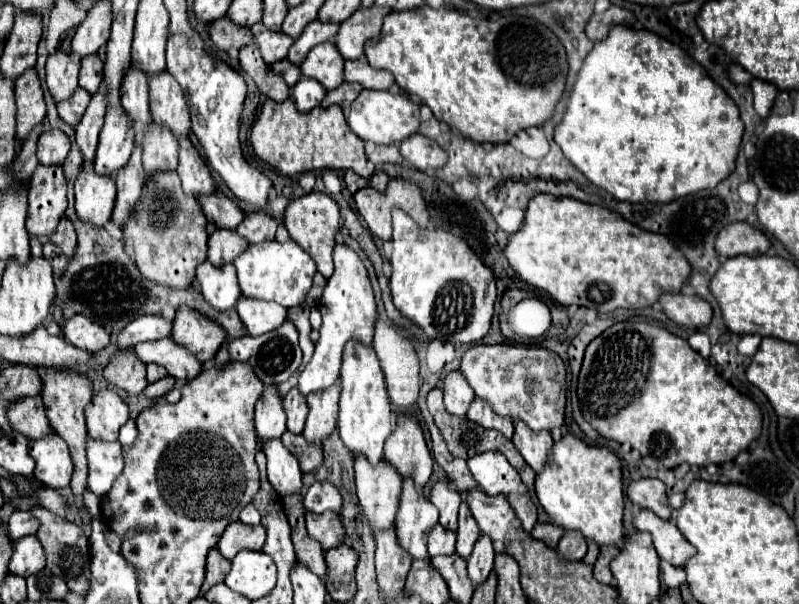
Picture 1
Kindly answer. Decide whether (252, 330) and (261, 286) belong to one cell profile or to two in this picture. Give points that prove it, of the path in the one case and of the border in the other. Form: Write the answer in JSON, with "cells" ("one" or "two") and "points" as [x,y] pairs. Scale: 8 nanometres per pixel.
{"cells":"two","points":[[242,295],[244,297],[260,301],[277,302],[277,304],[280,304],[281,306],[284,306],[288,309]]}

